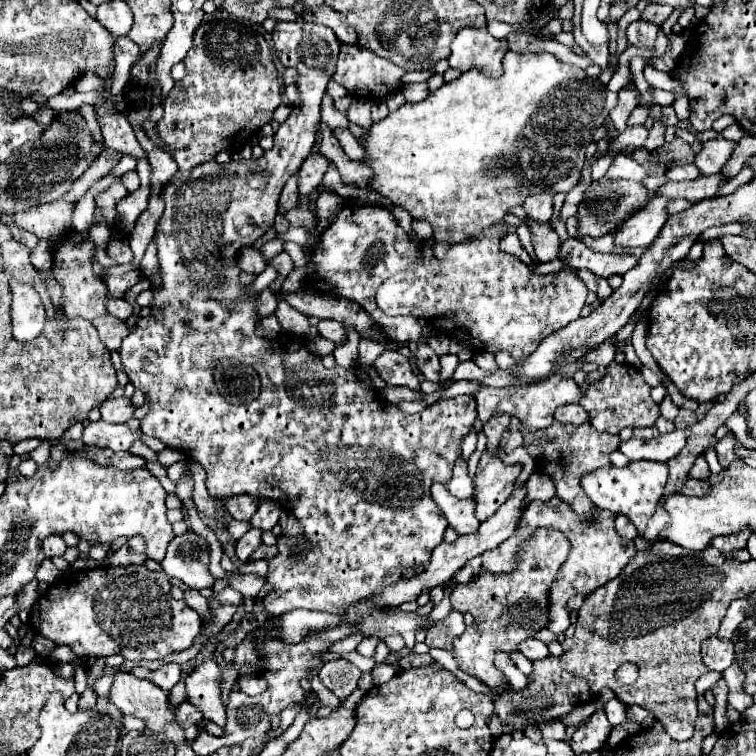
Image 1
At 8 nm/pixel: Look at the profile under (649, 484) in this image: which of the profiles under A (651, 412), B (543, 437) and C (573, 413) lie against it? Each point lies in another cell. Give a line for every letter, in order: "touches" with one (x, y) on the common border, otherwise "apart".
A: apart
B: touches (583, 489)
C: apart

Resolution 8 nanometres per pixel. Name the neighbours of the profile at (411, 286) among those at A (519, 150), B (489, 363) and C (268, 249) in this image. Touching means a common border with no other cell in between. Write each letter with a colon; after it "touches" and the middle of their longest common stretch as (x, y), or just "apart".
A: touches (478, 232)
B: touches (485, 350)
C: apart

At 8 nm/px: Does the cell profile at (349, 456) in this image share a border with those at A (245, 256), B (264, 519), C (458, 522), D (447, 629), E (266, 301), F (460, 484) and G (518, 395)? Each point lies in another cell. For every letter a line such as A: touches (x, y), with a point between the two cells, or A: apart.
A: touches (238, 253)
B: touches (273, 501)
C: touches (437, 503)
D: apart
E: touches (256, 306)
F: touches (452, 470)
G: touches (475, 405)

